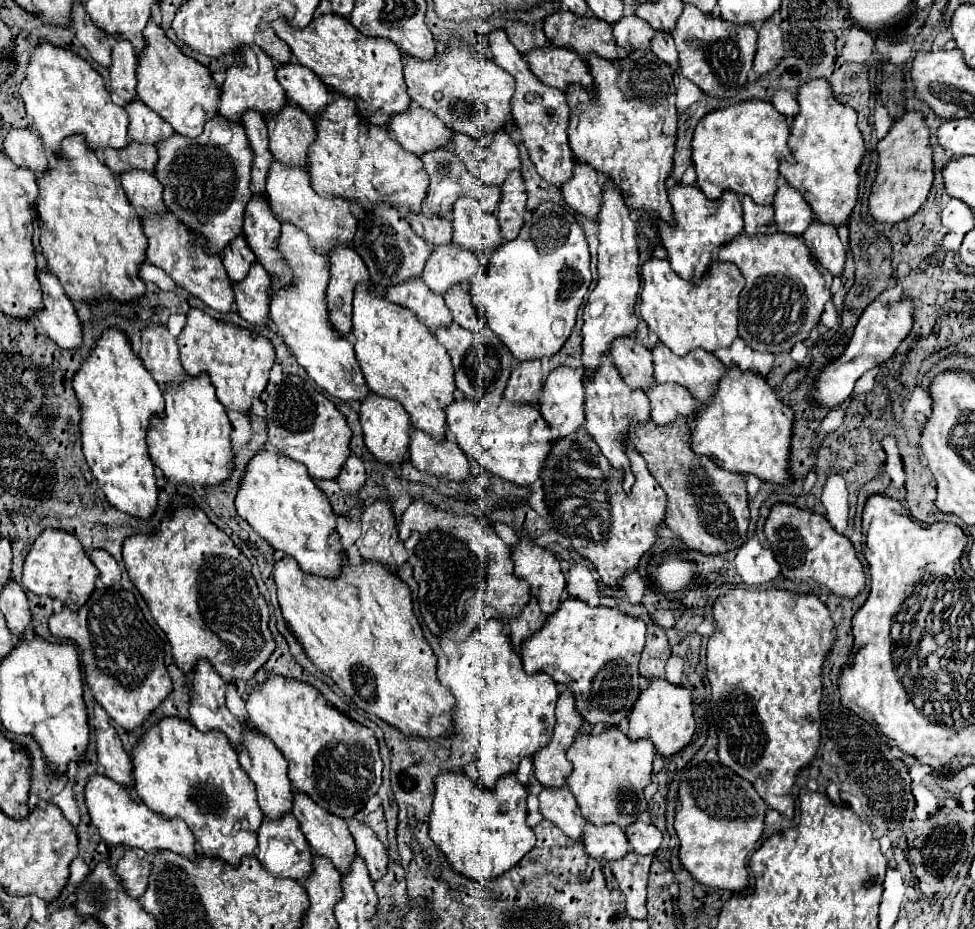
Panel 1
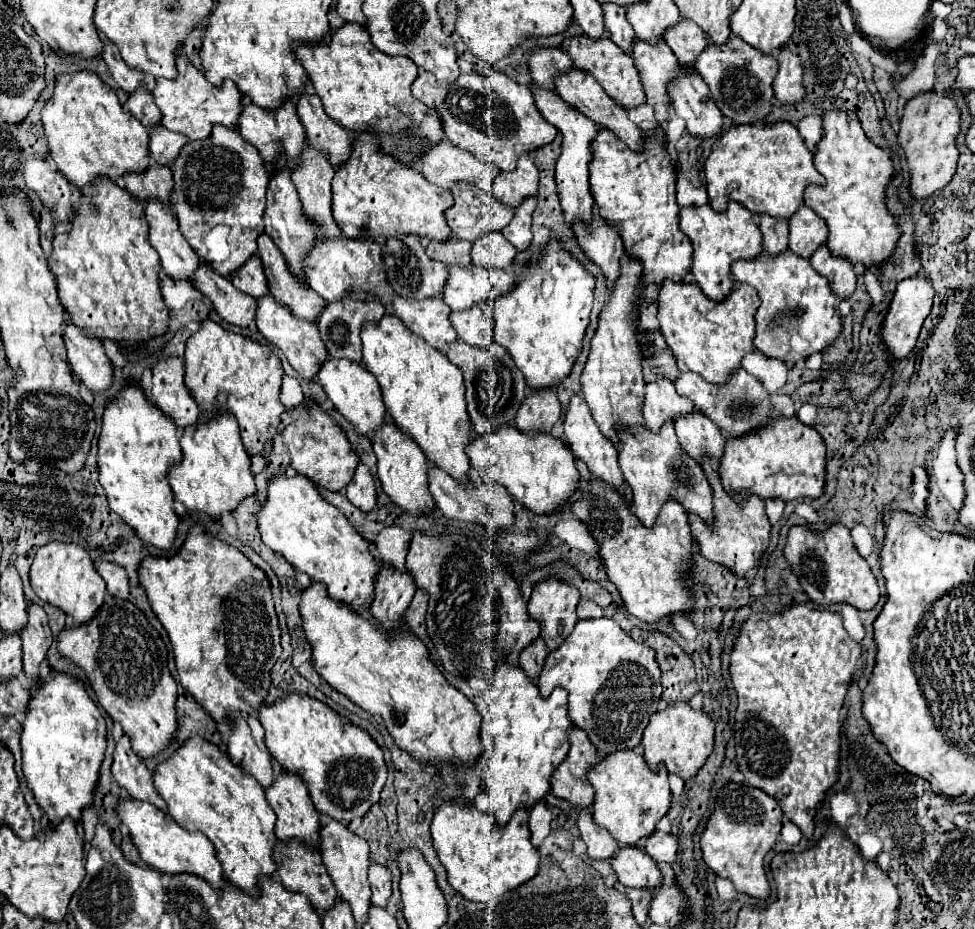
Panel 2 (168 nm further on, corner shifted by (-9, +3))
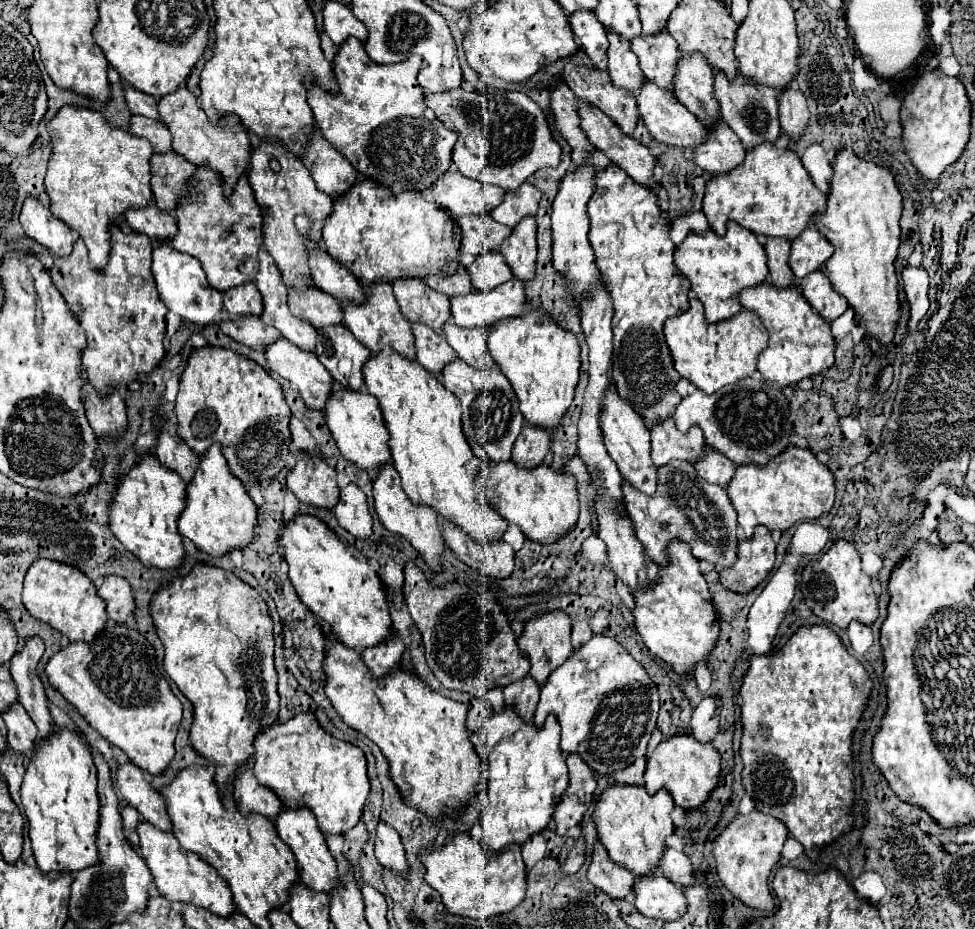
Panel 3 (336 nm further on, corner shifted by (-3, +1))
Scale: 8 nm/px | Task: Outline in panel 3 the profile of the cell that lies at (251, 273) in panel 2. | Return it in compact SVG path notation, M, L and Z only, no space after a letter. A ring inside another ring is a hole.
M254 282L240 284L224 292L224 310L230 320L238 320L242 316L260 316L262 314L262 296L258 296L258 288Z

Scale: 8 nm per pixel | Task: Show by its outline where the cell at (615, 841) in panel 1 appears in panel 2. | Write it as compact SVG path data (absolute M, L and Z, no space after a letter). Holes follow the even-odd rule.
M624 846L610 858L618 882L632 888L652 888L660 884L660 870L640 846Z

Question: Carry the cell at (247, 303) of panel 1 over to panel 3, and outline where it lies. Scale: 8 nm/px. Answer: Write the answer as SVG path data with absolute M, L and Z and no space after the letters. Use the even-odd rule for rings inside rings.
M284 338L278 344L266 348L268 366L294 384L304 400L304 404L312 410L322 412L324 404L330 400L332 394L332 376L322 368L316 354L298 352L294 344L286 342Z

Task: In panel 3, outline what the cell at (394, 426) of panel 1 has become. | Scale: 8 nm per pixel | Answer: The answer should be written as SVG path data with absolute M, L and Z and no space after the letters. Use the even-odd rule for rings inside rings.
M386 464L382 470L378 470L378 476L374 480L374 500L376 500L374 502L376 514L380 516L380 522L384 524L384 528L404 536L412 544L412 548L416 548L418 554L424 558L424 562L428 564L432 574L440 572L442 554L444 554L446 546L444 546L442 532L438 528L438 518L434 516L434 512L430 512L430 508L418 508L416 504L410 504L410 498L406 498L406 494L402 492L400 476L392 464Z

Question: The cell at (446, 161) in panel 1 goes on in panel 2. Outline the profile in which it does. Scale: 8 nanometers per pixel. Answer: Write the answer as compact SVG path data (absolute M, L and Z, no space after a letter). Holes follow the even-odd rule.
M456 182L456 186L452 186L450 192L454 196L454 204L446 210L446 220L448 220L450 230L462 240L476 242L476 238L480 238L480 234L486 234L492 230L502 230L512 220L514 210L510 206L506 206L504 202L500 202L492 194L486 194L484 190L480 190L478 186L470 184L470 182Z

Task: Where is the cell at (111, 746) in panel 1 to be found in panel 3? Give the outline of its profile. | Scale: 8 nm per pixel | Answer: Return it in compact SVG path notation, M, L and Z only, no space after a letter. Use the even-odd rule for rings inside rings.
M122 764L118 768L118 786L128 804L132 804L146 822L164 832L172 832L172 822L166 812L166 800L144 778L144 772L134 764Z

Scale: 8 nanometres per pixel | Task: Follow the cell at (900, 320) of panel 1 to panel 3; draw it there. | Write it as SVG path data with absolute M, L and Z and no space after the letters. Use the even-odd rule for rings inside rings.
M904 266L902 270L904 292L910 302L908 328L916 328L920 318L928 312L928 272L920 266Z

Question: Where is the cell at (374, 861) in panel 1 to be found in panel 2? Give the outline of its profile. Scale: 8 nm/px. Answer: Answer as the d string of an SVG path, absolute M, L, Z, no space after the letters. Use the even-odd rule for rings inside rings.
M372 862L368 868L368 882L372 888L372 904L374 906L386 906L388 898L392 894L392 872L388 866Z

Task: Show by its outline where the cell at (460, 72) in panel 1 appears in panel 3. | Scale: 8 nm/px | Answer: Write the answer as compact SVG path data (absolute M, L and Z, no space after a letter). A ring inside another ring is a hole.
M458 88L454 92L430 94L426 96L426 104L448 130L458 134L452 162L466 178L514 192L536 170L560 164L562 148L552 138L544 110L522 92L494 90L478 94Z

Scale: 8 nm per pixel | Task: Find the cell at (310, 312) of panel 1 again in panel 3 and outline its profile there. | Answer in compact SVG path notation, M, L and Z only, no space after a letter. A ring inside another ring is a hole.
M334 384L334 396L330 396L330 404L326 404L326 422L336 440L336 446L348 462L356 464L362 470L380 470L384 464L392 462L388 448L388 430L384 426L378 400L368 392L342 392L338 384Z

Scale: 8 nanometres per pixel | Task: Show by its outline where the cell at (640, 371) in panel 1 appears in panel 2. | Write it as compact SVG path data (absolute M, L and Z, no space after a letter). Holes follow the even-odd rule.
M656 374L656 380L646 384L642 416L650 430L658 430L664 420L676 418L676 414L688 414L692 408L694 404L676 392L670 378Z

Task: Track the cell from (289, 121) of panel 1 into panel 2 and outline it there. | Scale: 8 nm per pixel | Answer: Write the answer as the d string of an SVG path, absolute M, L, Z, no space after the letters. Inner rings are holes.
M308 140L300 152L300 156L296 158L294 162L294 168L292 168L292 182L300 194L300 200L302 200L302 212L308 214L308 218L316 218L316 222L322 222L322 228L320 228L320 234L324 236L342 236L340 234L340 228L336 226L334 218L332 218L332 212L330 212L330 200L332 200L332 194L330 194L330 182L334 178L334 166L330 162L330 156L320 150L320 148L314 148Z

